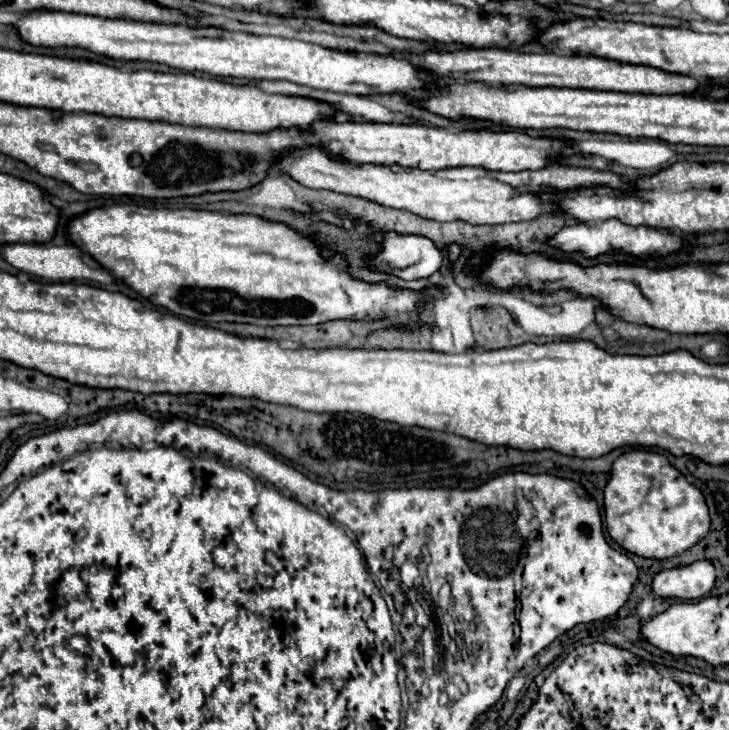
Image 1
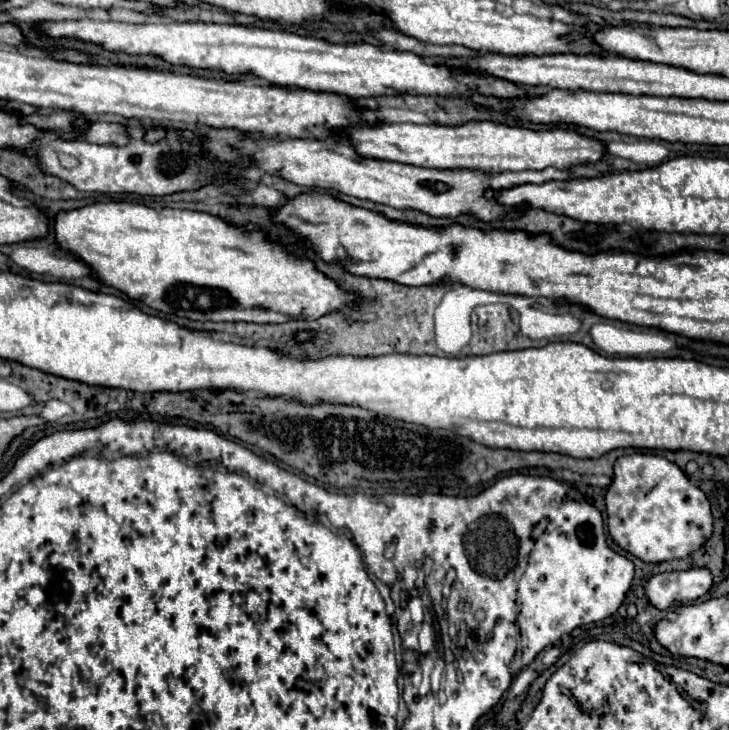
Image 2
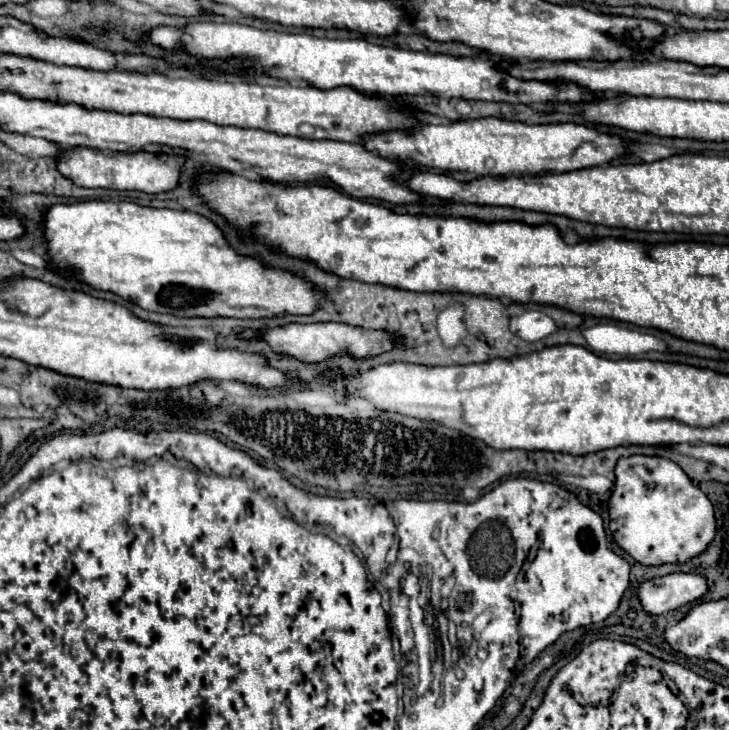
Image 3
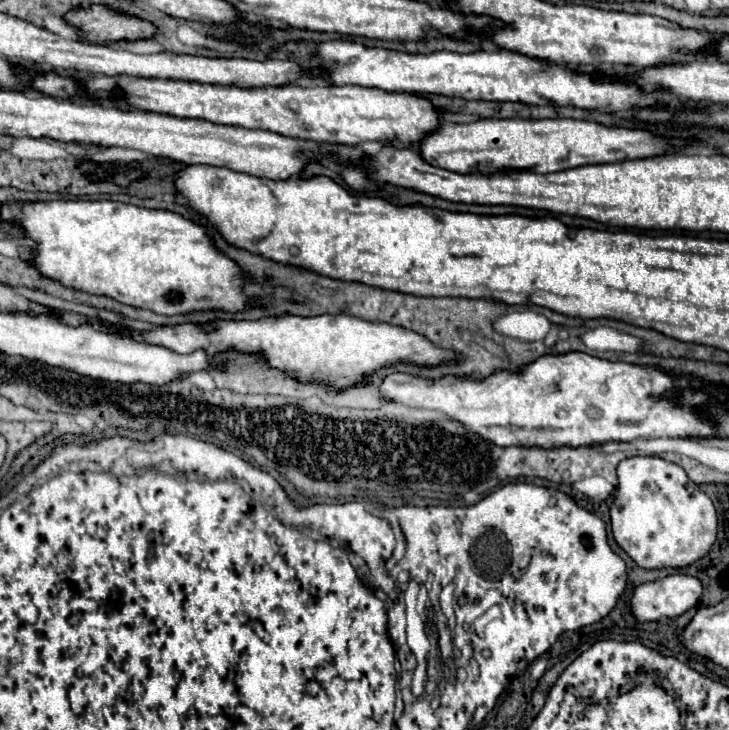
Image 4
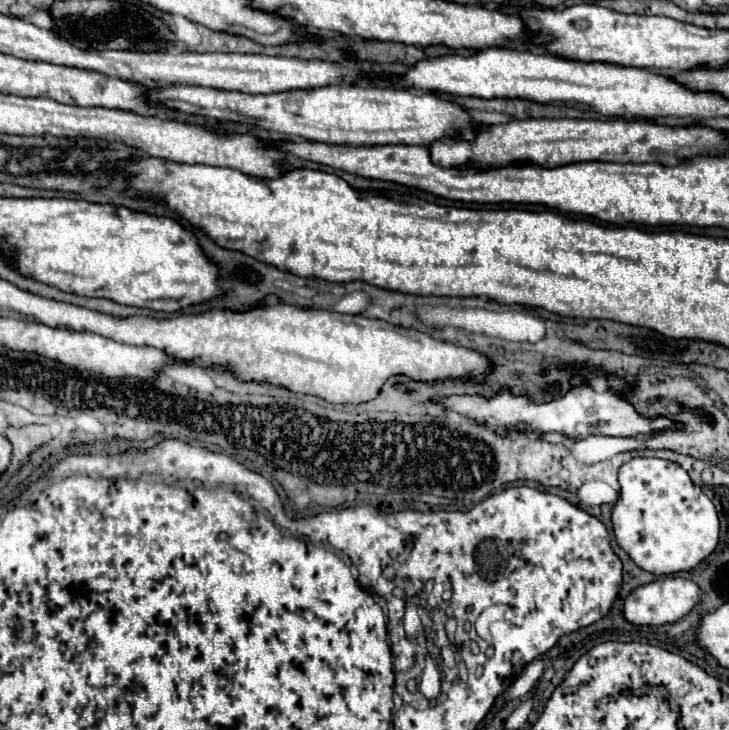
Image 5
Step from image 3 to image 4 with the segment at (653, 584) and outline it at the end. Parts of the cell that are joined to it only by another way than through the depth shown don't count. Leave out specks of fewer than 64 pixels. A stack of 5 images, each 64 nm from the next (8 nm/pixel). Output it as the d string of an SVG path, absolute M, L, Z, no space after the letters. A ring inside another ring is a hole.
M672 574L654 582L640 584L630 600L630 610L636 622L658 622L662 618L678 618L696 606L702 594L698 578Z

